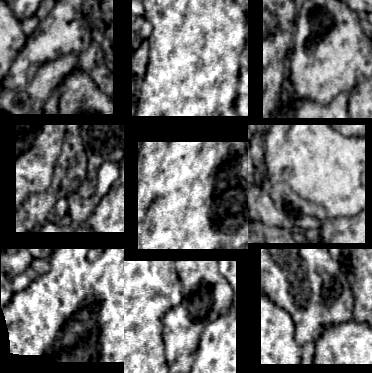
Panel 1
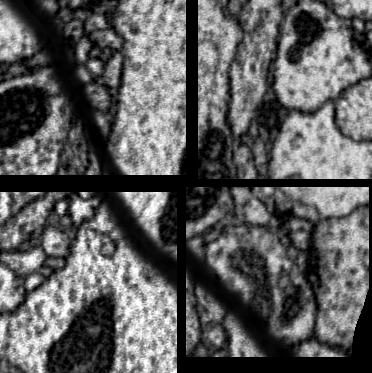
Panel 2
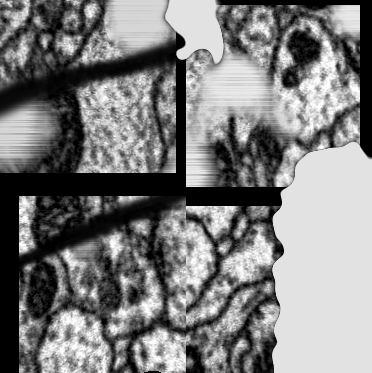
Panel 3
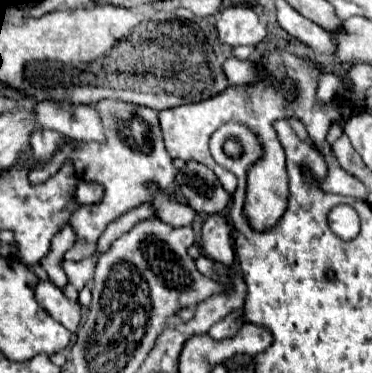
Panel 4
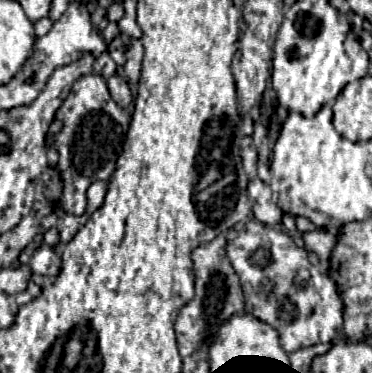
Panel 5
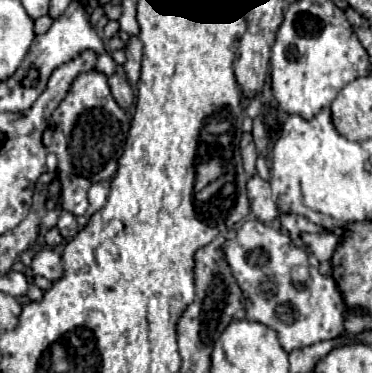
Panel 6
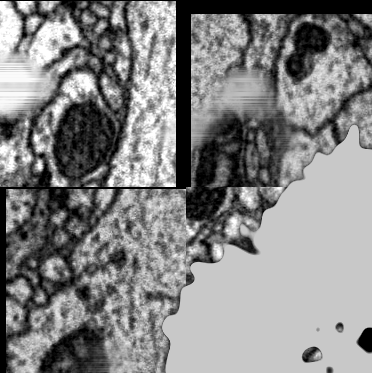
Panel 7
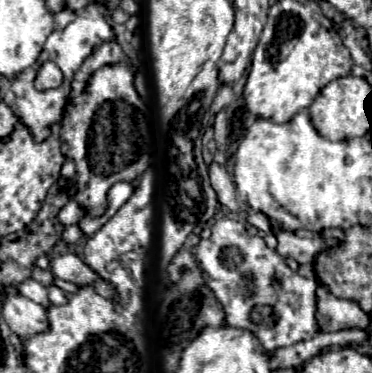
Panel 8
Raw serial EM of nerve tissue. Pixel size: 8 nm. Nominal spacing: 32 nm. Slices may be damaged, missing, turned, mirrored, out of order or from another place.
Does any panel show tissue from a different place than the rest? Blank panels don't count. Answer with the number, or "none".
4

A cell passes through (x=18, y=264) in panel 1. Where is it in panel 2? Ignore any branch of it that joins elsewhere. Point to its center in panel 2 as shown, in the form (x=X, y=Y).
(x=24, y=264)

